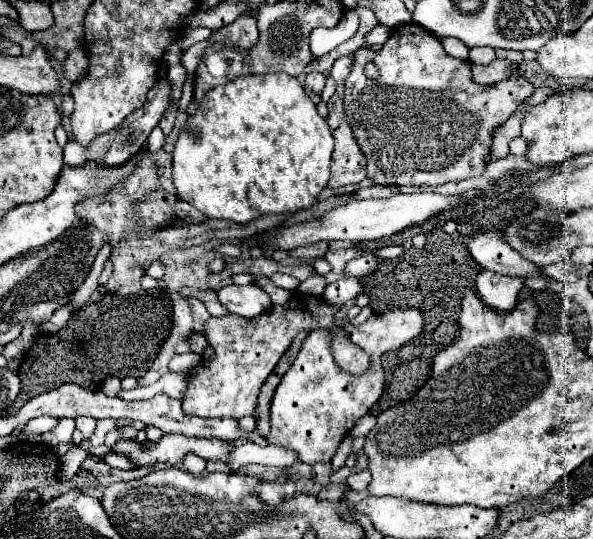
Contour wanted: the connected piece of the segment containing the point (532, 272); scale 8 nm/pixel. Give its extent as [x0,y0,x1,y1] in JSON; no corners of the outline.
[464,230,542,278]

